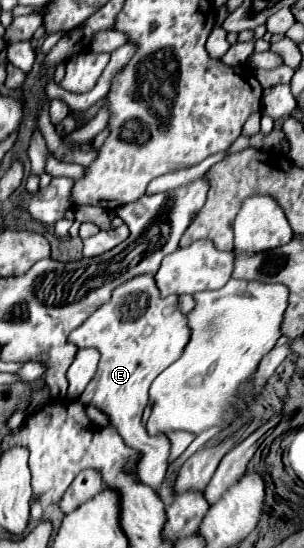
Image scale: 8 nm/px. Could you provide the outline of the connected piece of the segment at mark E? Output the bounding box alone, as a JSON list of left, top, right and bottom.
[69,275,191,491]

